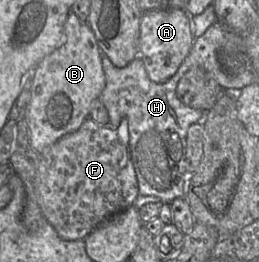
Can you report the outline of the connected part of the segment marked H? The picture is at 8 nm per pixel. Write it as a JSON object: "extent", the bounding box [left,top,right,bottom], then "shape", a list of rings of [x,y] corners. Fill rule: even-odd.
{"extent":[99,51,207,204],"shape":[[[101,51],[101,60],[106,77],[106,85],[99,98],[104,104],[109,115],[109,125],[118,129],[121,120],[126,118],[129,132],[129,152],[133,163],[140,195],[158,197],[162,203],[170,204],[174,199],[185,197],[188,191],[186,171],[186,136],[190,125],[202,122],[207,112],[194,109],[183,104],[176,95],[176,87],[183,76],[177,74],[165,83],[155,83],[150,80],[144,63],[136,57],[124,68],[117,68],[110,59]]]}

